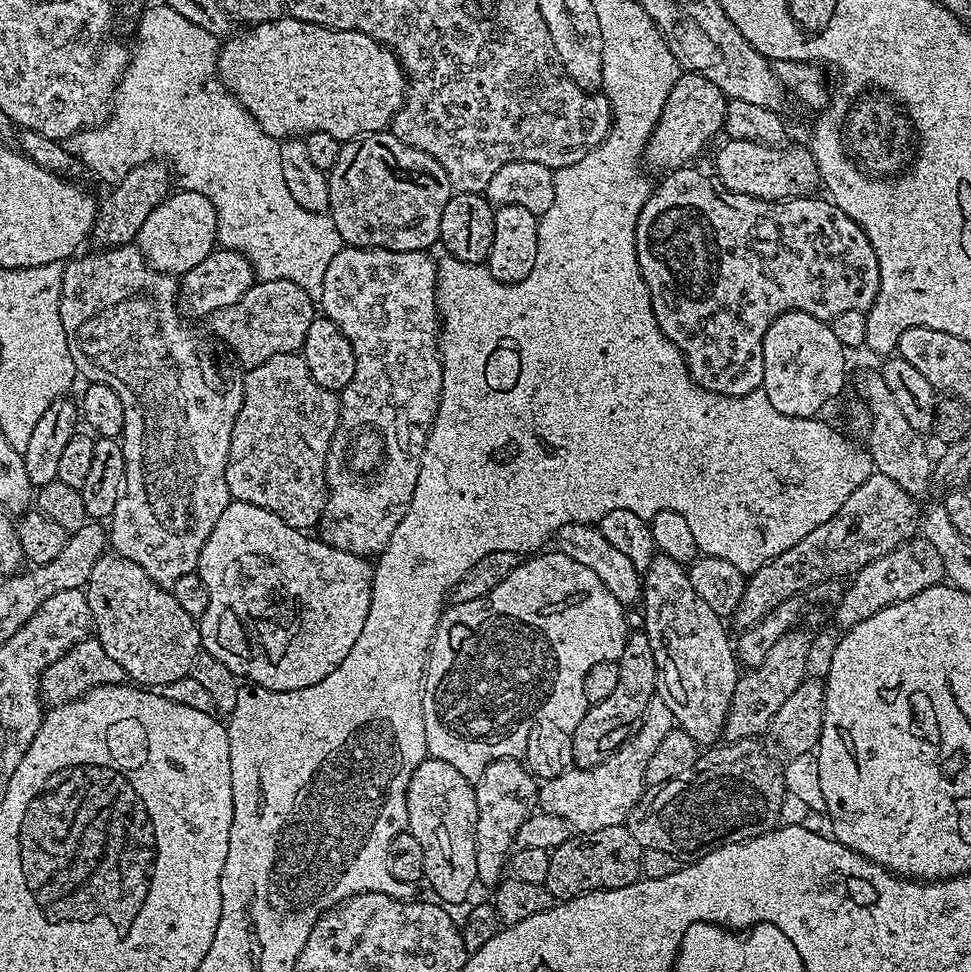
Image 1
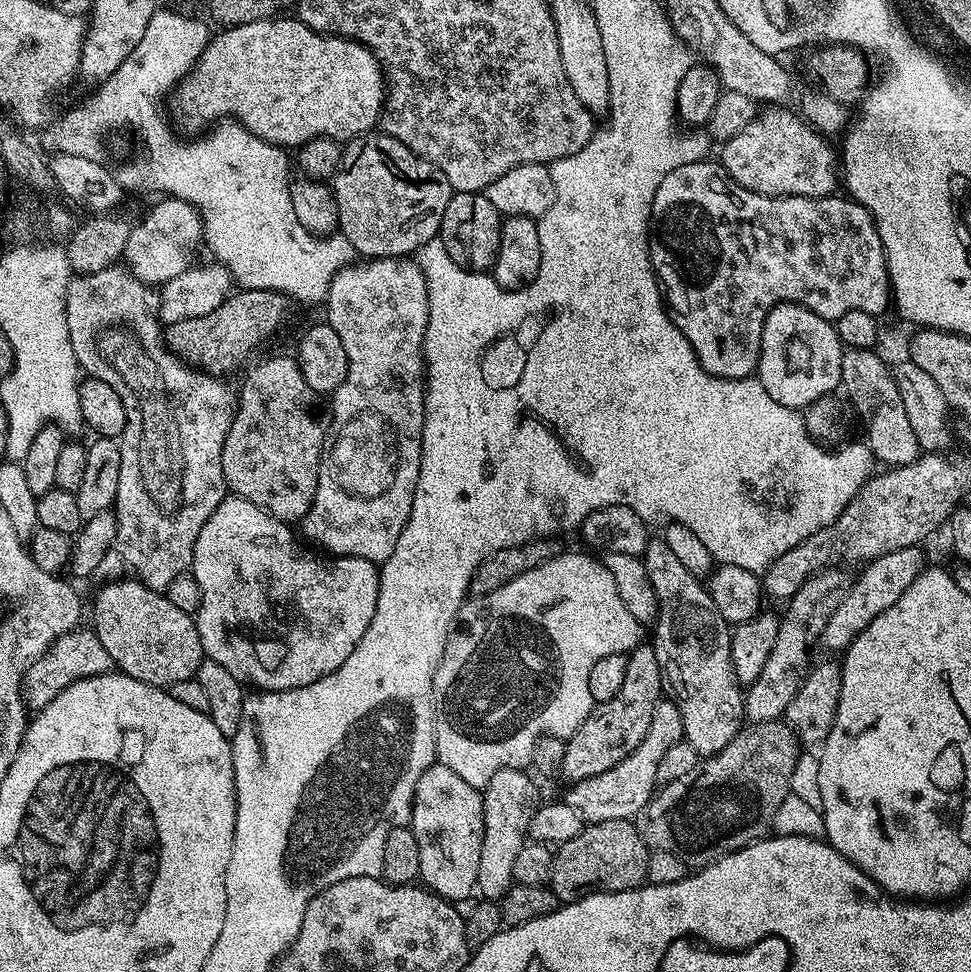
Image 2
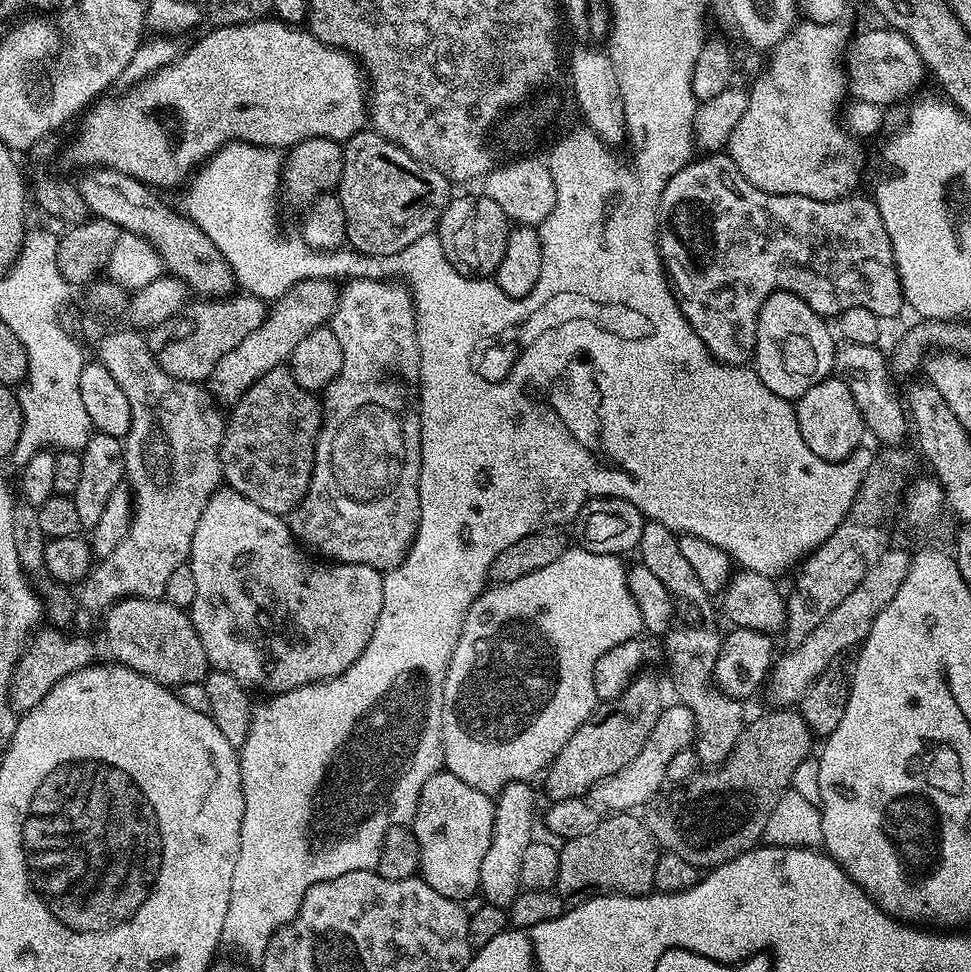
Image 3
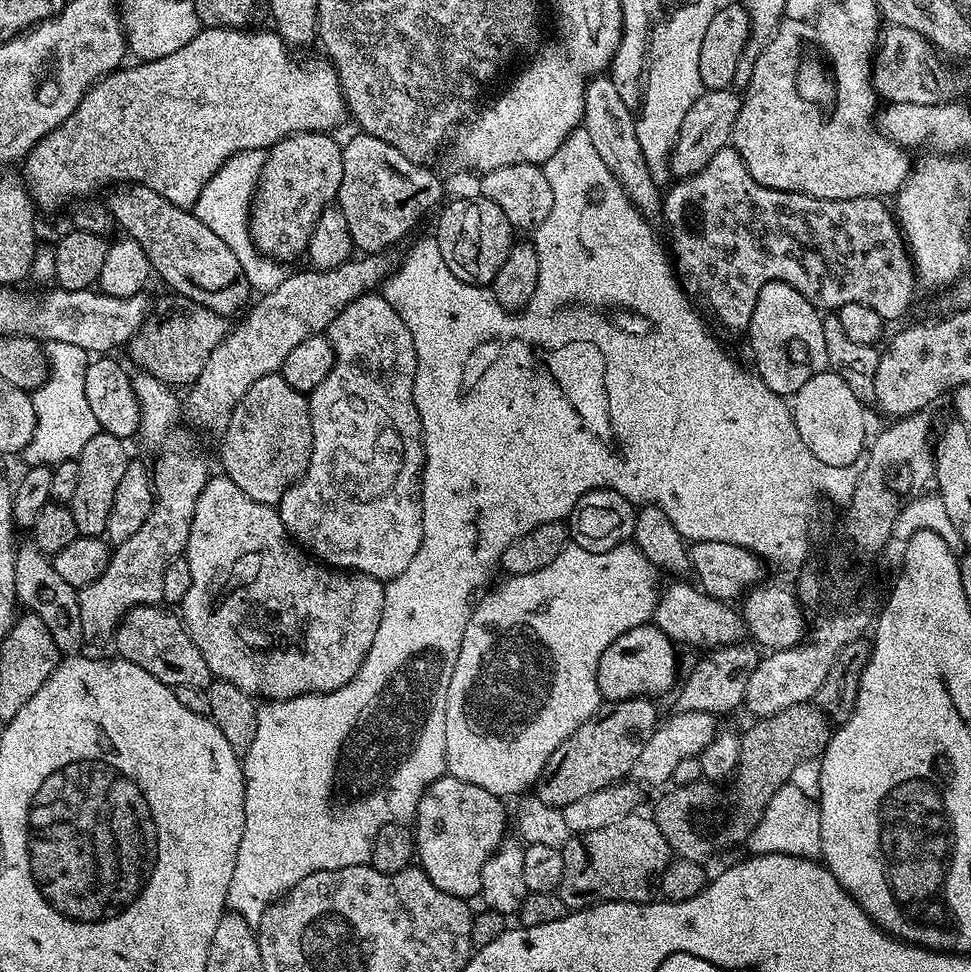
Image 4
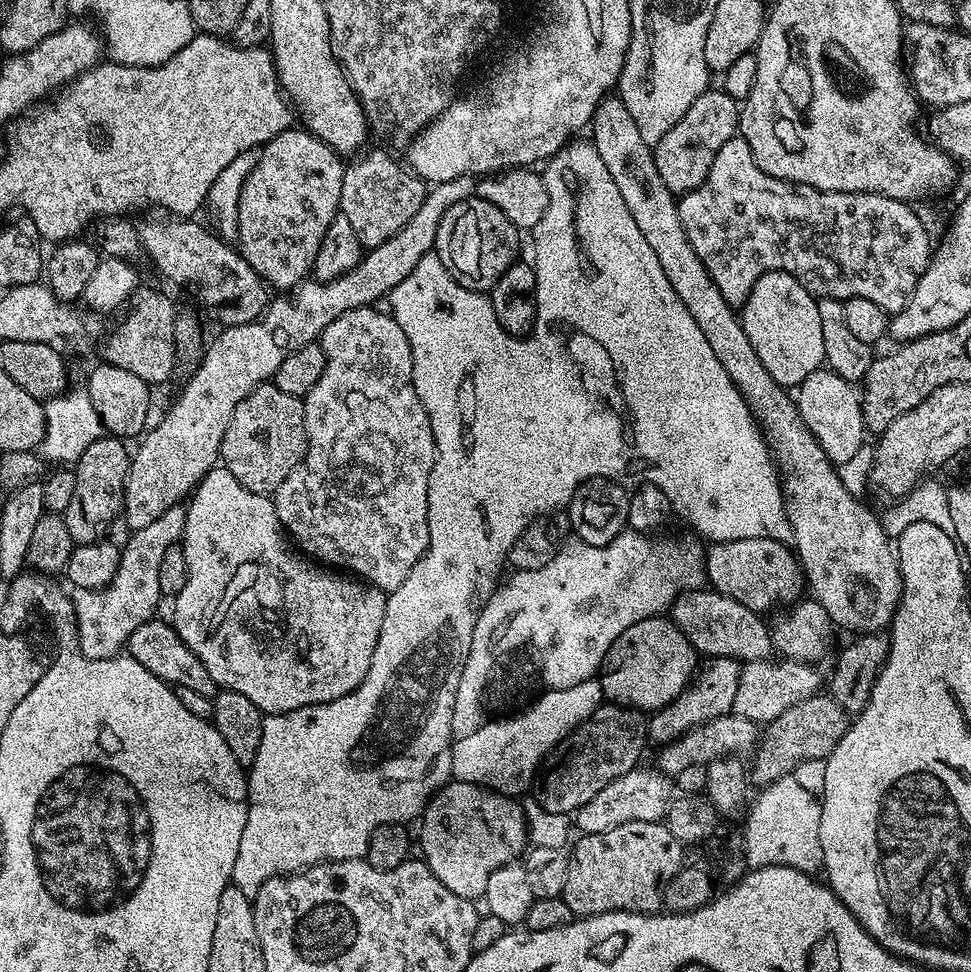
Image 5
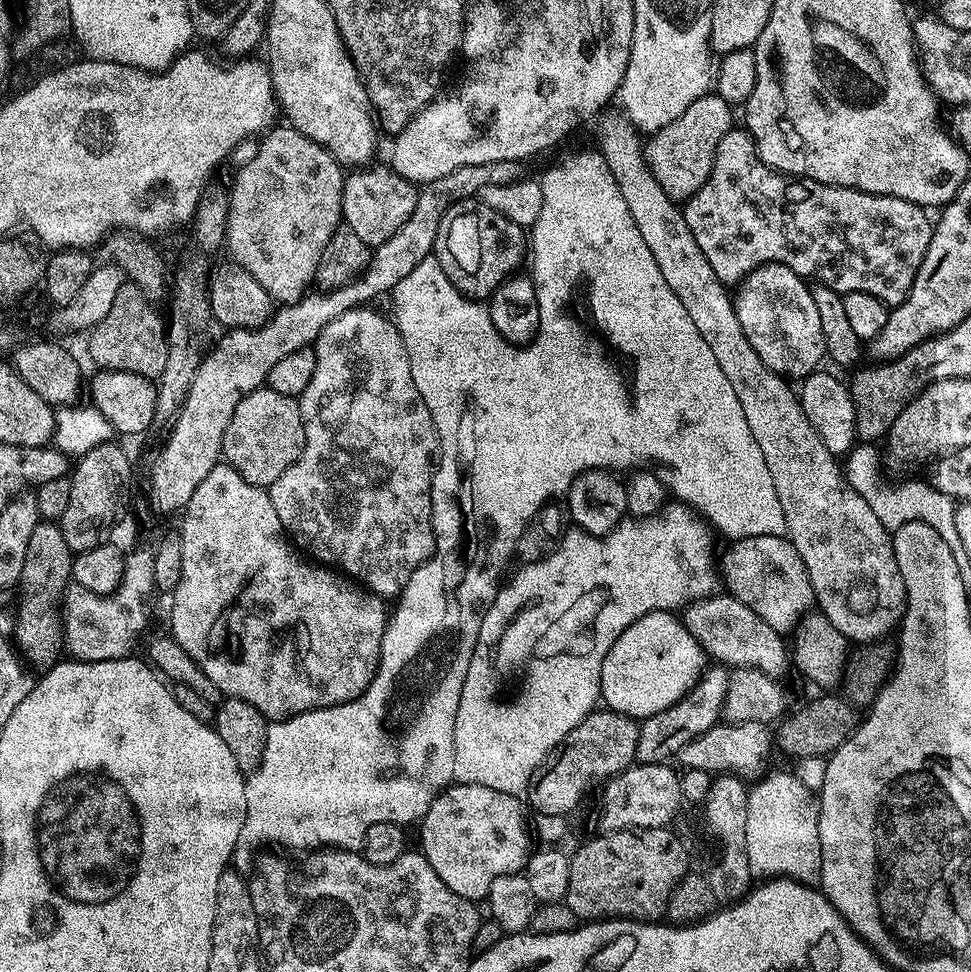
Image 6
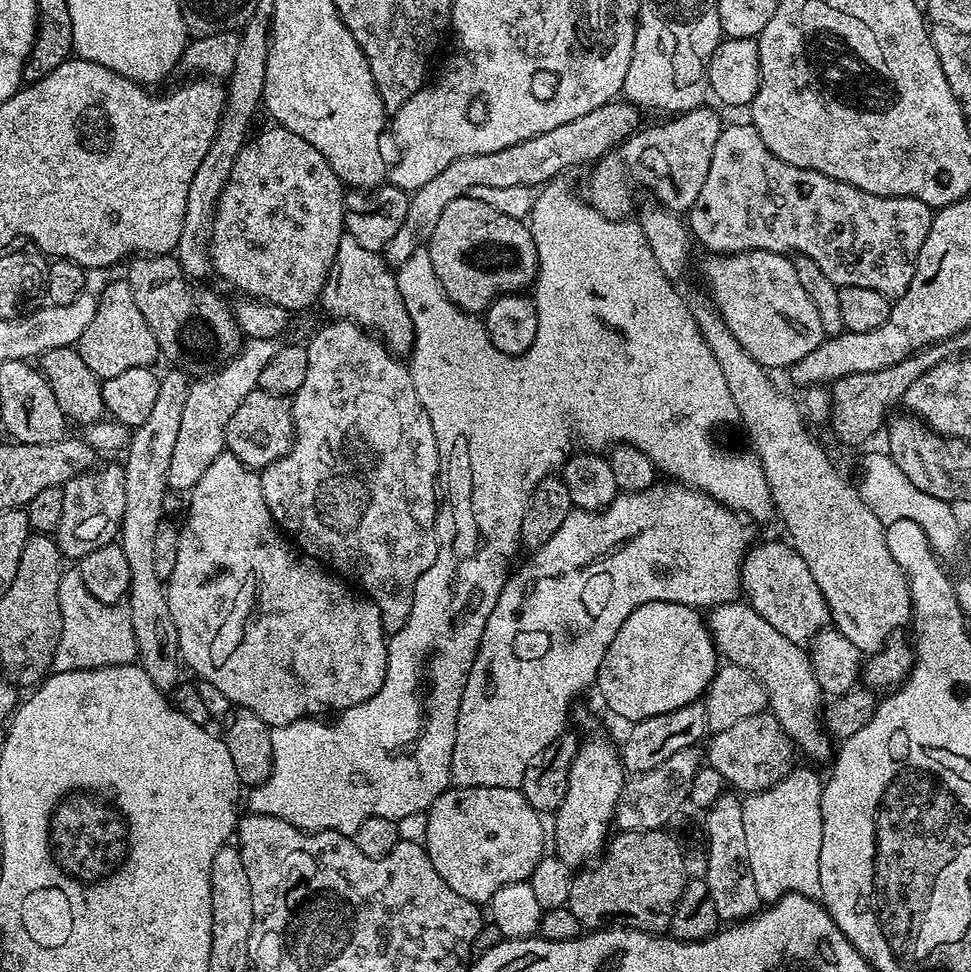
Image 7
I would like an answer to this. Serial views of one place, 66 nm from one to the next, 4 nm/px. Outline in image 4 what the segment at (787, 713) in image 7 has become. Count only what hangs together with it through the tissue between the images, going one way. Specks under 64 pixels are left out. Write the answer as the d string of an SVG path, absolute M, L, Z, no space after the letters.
M691 583L670 585L657 597L653 623L672 639L673 643L693 644L696 648L711 650L723 644L739 644L745 639L744 618L731 603L710 598Z

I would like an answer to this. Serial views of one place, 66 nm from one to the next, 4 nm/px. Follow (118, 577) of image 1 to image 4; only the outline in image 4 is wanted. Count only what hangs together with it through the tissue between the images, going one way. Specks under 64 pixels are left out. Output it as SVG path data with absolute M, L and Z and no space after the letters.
M147 604L130 610L117 624L115 640L120 651L117 652L119 659L142 666L146 674L154 674L158 682L167 684L173 690L178 686L207 689L214 679L210 666L206 666L206 658L202 658L202 650L194 646L190 634L184 629L183 619L167 607Z

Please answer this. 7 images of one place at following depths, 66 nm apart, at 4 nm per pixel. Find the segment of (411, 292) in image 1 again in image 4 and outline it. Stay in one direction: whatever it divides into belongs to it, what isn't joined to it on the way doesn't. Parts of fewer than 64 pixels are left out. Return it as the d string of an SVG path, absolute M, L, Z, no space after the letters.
M369 294L358 298L350 306L334 318L328 327L327 338L334 346L334 366L326 379L320 383L313 392L307 393L310 422L312 423L312 453L308 469L302 479L282 494L278 511L284 528L293 541L301 549L307 550L317 561L340 570L361 572L373 576L375 580L387 582L393 580L418 554L418 546L422 546L422 498L420 497L420 482L424 475L424 431L418 418L418 410L414 406L414 390L412 389L412 376L416 372L416 355L414 354L414 338L410 338L410 330L406 330L406 322L398 314L390 302L386 302L383 295Z

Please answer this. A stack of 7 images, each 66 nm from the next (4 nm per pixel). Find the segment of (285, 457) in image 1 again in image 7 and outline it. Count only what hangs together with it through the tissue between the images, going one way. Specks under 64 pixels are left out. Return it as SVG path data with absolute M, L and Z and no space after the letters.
M257 386L234 410L230 417L230 426L226 426L224 446L246 467L263 470L278 462L292 449L292 439L296 436L296 427L292 417L292 402L289 397L278 394L266 394Z

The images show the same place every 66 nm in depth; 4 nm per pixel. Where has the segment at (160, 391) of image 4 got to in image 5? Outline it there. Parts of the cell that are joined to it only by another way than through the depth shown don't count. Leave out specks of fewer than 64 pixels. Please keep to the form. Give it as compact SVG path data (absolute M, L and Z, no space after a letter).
M172 507L150 522L138 533L133 544L124 544L120 549L118 574L104 588L86 590L72 588L70 595L77 620L78 641L82 654L86 658L110 658L119 656L125 651L130 634L142 626L146 620L157 615L156 607L162 603L158 590L158 569L162 562L162 554L166 550L177 547L184 534L185 509Z

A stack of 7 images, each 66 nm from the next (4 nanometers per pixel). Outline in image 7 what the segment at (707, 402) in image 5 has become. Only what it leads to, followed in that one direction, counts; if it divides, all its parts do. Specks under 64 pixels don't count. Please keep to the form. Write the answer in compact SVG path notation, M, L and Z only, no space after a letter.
M567 175L548 181L535 193L536 205L532 207L530 227L540 258L540 271L534 285L534 299L538 306L538 338L534 338L534 346L520 356L502 354L494 342L490 342L490 334L486 330L483 319L471 312L463 312L438 282L438 274L434 270L434 262L430 262L427 250L410 254L410 258L398 269L395 269L398 290L406 302L406 310L410 314L410 322L414 322L414 338L410 359L407 361L408 372L414 382L414 390L418 390L418 399L426 406L426 414L430 414L430 426L434 426L434 438L438 442L440 462L442 465L442 499L436 513L436 537L440 545L434 558L434 566L418 578L414 586L414 602L410 606L410 618L402 626L402 630L391 633L388 640L388 665L386 678L382 682L382 690L374 694L366 702L335 717L333 724L324 724L320 718L305 718L298 722L290 722L272 728L272 769L266 782L255 785L251 789L249 809L263 816L282 818L295 828L303 828L305 832L323 832L335 830L344 836L351 836L371 816L381 816L387 820L403 822L407 816L427 813L428 807L447 792L452 784L452 755L454 754L454 738L458 726L458 706L462 706L462 690L466 690L466 678L474 666L474 658L478 654L478 646L482 642L482 634L486 630L486 622L490 618L490 610L494 610L494 602L498 602L498 594L513 571L512 559L516 556L516 548L521 547L520 531L522 518L528 505L532 502L532 491L540 481L547 480L555 470L563 469L566 457L577 447L584 450L608 450L613 446L627 442L638 450L642 450L652 459L653 464L665 477L690 488L697 488L707 496L712 496L720 504L726 505L737 514L743 514L749 521L773 519L774 509L770 486L766 482L766 474L760 465L760 459L751 451L723 452L712 441L712 431L723 424L736 424L738 417L734 406L734 397L730 394L730 386L726 386L726 377L722 375L722 366L718 366L718 358L710 354L710 346L706 346L706 338L698 330L698 322L694 322L692 310L687 299L676 293L677 285L662 274L662 266L654 258L654 250L646 242L646 234L642 234L639 223L635 219L625 218L611 220L593 208L587 199L576 197Z

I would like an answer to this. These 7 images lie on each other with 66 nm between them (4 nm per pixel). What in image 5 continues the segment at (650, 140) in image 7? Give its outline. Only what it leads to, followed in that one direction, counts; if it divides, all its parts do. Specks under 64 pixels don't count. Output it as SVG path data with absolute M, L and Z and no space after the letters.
M709 90L698 97L694 106L690 106L666 134L662 134L654 146L654 155L658 174L662 174L662 182L666 182L672 193L683 194L702 186L706 174L710 174L714 154L722 150L722 142L737 135L741 111L741 105L726 91Z

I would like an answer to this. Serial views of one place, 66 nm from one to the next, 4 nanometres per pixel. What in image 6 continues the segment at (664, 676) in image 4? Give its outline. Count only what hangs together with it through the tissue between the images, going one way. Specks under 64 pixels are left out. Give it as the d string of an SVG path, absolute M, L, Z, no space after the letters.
M675 611L651 612L626 626L626 630L618 634L618 642L610 646L602 662L600 700L608 703L605 705L619 716L631 716L633 720L642 722L647 716L658 714L678 703L704 675L706 671L704 660L706 661L706 653L703 646Z

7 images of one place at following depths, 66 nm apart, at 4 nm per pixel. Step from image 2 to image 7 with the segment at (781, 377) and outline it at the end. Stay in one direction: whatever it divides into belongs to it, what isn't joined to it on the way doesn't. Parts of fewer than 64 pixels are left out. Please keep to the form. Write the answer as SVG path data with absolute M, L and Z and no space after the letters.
M754 250L708 254L705 257L700 264L700 272L708 287L711 307L724 319L726 326L730 326L730 334L738 338L742 350L746 350L746 354L753 356L763 368L791 369L792 365L802 362L810 350L814 350L826 339L818 310L814 307L814 302L810 302L810 294L806 294L802 282L798 282L795 263L785 253Z

